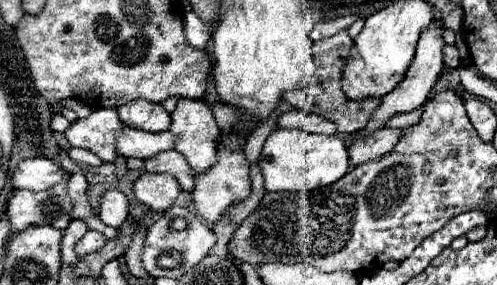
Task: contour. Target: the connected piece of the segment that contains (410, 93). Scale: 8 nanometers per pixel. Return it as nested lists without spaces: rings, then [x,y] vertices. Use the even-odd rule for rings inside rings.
[[[432,20],[430,26],[426,26],[422,32],[420,32],[420,40],[418,40],[418,48],[416,48],[416,54],[414,54],[414,60],[412,60],[412,66],[408,68],[408,74],[404,76],[404,82],[400,82],[400,86],[396,86],[396,90],[392,90],[392,94],[386,94],[382,98],[382,104],[376,108],[376,112],[372,114],[372,118],[368,120],[368,124],[356,134],[356,138],[366,138],[370,134],[374,134],[376,130],[382,130],[386,126],[386,122],[392,118],[392,116],[398,116],[398,114],[408,114],[412,110],[416,110],[418,106],[422,106],[426,100],[428,100],[428,94],[434,90],[436,86],[436,80],[438,76],[444,72],[444,54],[442,54],[442,48],[444,48],[444,24]]]

